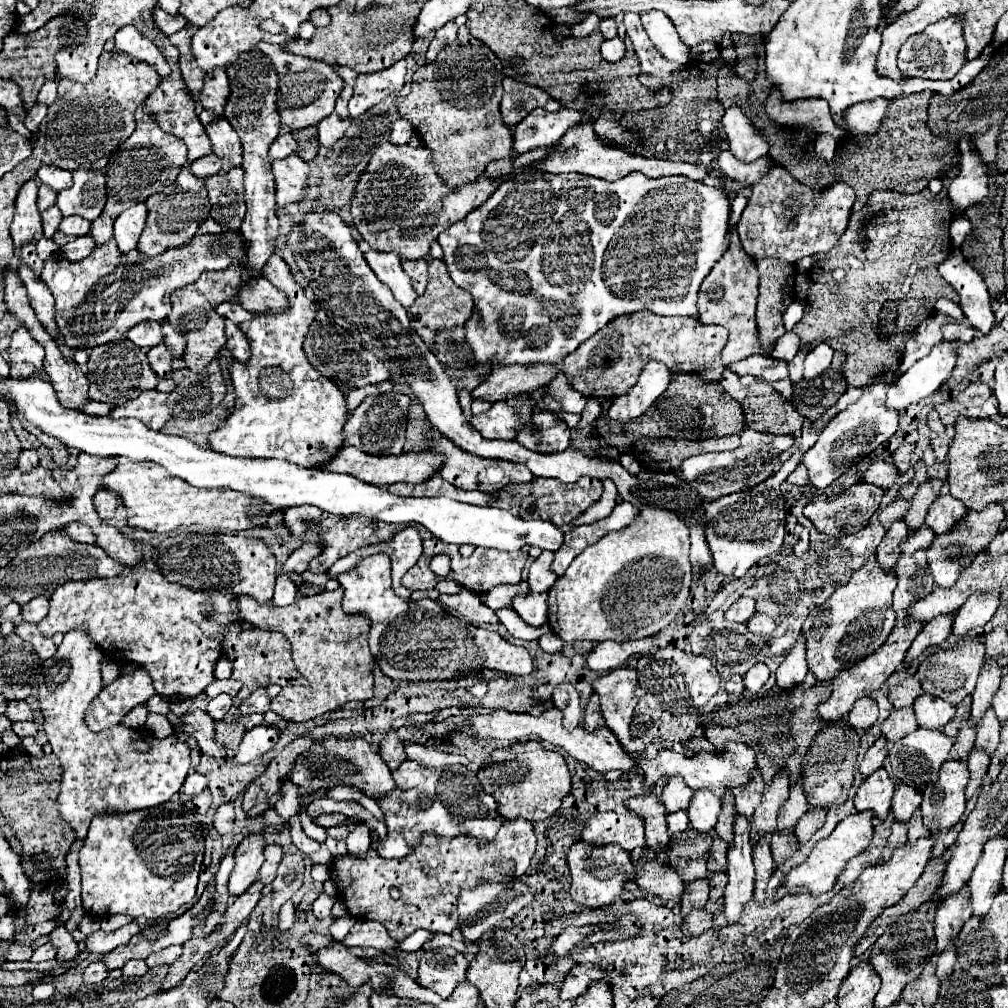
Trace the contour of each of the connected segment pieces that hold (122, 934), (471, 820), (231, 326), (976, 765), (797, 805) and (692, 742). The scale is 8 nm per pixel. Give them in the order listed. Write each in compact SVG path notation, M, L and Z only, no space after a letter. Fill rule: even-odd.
M132 920L130 924L126 924L126 926L122 926L122 928L114 930L114 932L98 930L98 932L94 932L94 934L90 934L86 938L86 948L90 952L94 952L94 954L106 954L112 948L118 948L120 944L130 942L130 938L138 936L140 932L142 932L142 926L136 920Z
M406 760L392 772L392 776L398 784L398 796L402 796L402 800L386 800L386 804L380 804L388 836L378 840L374 848L384 858L404 858L412 854L424 834L436 834L442 838L464 834L490 842L504 824L504 818L498 814L496 800L484 792L476 772L470 768L444 768L442 772L434 772Z
M226 318L226 348L234 354L234 358L238 358L238 360L248 360L250 358L250 346L248 346L248 340L246 340L246 336L242 334L242 330L234 324L234 322L230 322L228 318Z
M974 750L968 758L968 770L970 770L970 782L966 786L966 800L970 800L972 796L976 796L984 782L986 782L986 772L988 772L988 764L990 758L986 756L986 752L978 752Z
M794 784L790 788L790 798L788 804L782 806L782 810L778 812L778 830L792 830L796 826L796 822L802 818L802 814L806 812L808 804L804 804L804 792L802 792L802 784Z
M693 737L691 739L688 739L684 744L685 749L685 755L686 755L686 749L692 750L693 752L699 752L699 751L706 751L711 752L714 750L713 745L704 737L697 738Z

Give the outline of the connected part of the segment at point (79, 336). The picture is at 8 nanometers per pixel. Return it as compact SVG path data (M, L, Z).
M240 232L196 234L188 244L182 244L180 248L168 248L158 256L144 256L138 248L124 254L118 250L114 240L110 240L102 246L96 246L90 256L78 262L62 260L62 256L48 258L44 262L44 270L40 278L48 284L56 300L56 324L66 338L66 346L92 348L94 344L106 344L110 340L126 338L126 330L142 320L164 320L170 314L168 298L176 288L196 282L200 274L206 270L224 270L232 262L238 262L240 268L246 270L244 258L246 258L246 240L242 238Z

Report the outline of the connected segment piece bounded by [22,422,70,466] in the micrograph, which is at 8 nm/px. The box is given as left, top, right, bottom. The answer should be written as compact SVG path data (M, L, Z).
M22 422L22 426L28 430L28 432L32 432L34 436L38 436L38 440L40 442L44 442L44 446L48 446L50 450L52 450L52 458L54 458L54 462L58 464L58 466L64 466L66 464L66 460L68 460L68 450L66 450L66 446L58 440L58 438L54 438L54 436L46 436L44 432L40 432L38 428L34 428L32 424L28 424L28 422Z

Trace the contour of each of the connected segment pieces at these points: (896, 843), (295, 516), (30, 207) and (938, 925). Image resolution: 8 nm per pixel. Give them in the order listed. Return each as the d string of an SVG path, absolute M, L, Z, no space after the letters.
M894 822L892 824L892 834L888 838L886 848L888 848L888 852L894 852L894 848L902 848L904 844L906 844L906 826Z
M292 506L292 508L284 508L282 510L286 528L290 530L292 538L302 542L322 542L322 552L320 556L316 556L308 570L322 574L326 572L336 560L340 560L342 556L362 548L362 546L370 546L370 544L382 544L392 540L392 536L396 536L396 532L400 532L404 526L396 526L396 524L382 524L382 522L374 522L374 520L366 520L366 516L330 516L328 512L322 512L320 508L314 506Z
M30 180L18 192L16 212L14 212L14 220L10 226L10 236L16 248L24 246L26 242L36 240L42 234L42 222L40 222L36 198L38 198L38 186L34 180Z
M966 888L958 892L958 896L950 896L950 900L942 902L942 908L936 912L934 932L936 932L936 952L942 954L948 950L962 930L964 922L970 918L970 904L966 904Z

